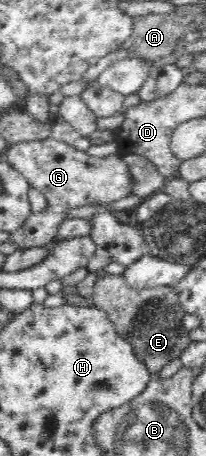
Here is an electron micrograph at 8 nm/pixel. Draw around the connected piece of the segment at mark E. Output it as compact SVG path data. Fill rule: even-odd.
M105 272L98 276L91 298L91 306L106 312L107 318L116 326L118 335L134 347L134 352L150 373L159 372L165 364L179 358L190 343L188 330L181 325L187 312L180 308L170 286L139 290L132 288L121 274Z

